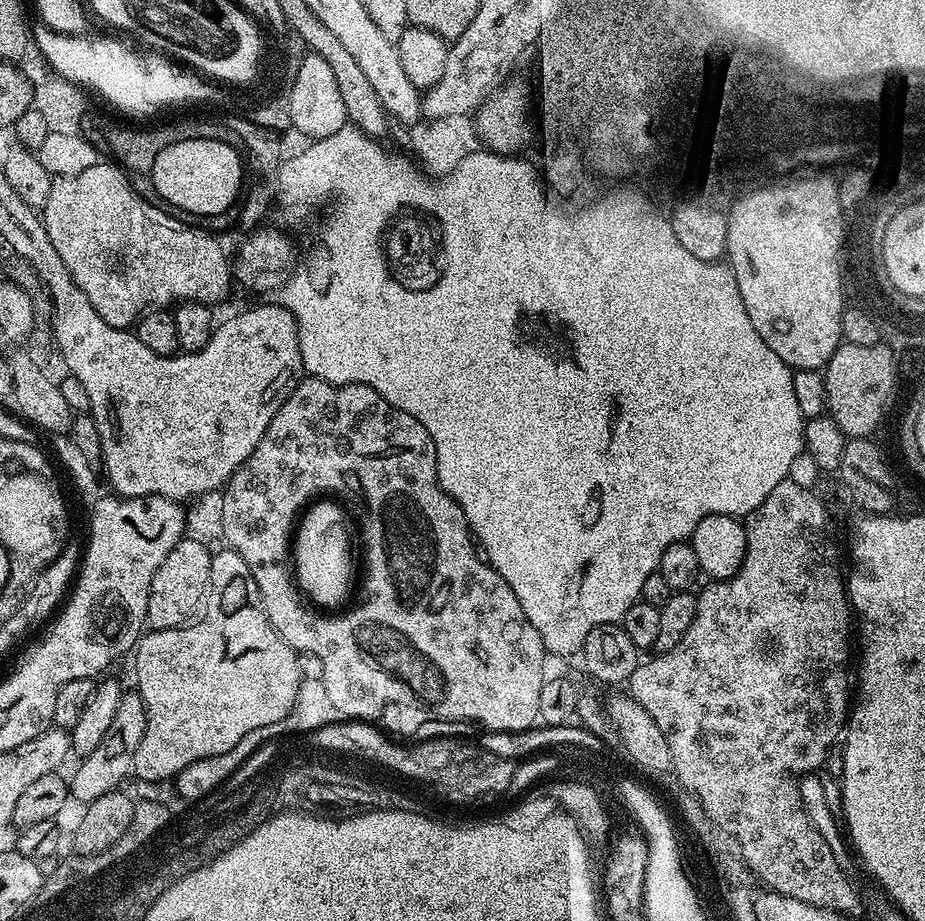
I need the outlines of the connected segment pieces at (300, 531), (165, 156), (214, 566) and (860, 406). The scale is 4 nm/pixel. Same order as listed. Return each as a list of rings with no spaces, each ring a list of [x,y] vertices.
[[[317,499],[299,517],[294,532],[294,579],[301,593],[320,610],[339,609],[352,588],[352,548],[348,545],[343,511],[331,499]]]
[[[184,139],[164,145],[152,159],[150,169],[154,190],[158,190],[160,200],[192,214],[214,215],[229,211],[245,187],[246,164],[241,149],[231,148],[228,143],[227,139]]]
[[[223,551],[212,552],[208,591],[199,619],[187,626],[145,631],[136,643],[134,688],[146,710],[146,730],[142,742],[138,742],[138,750],[134,750],[132,763],[132,772],[140,780],[149,780],[152,784],[159,780],[171,781],[190,762],[214,758],[214,754],[232,749],[250,730],[262,730],[262,726],[282,722],[296,705],[302,687],[298,654],[270,626],[260,591],[250,574],[250,566],[242,562],[242,554]]]
[[[841,343],[824,365],[822,375],[826,382],[827,415],[842,429],[845,437],[851,438],[857,433],[866,432],[876,424],[881,405],[884,405],[892,385],[892,358],[885,348],[871,344],[860,346],[858,352],[858,346]]]

